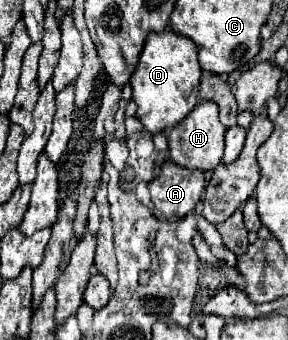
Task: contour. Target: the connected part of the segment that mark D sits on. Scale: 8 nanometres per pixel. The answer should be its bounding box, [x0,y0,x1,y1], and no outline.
[129,30,201,134]

